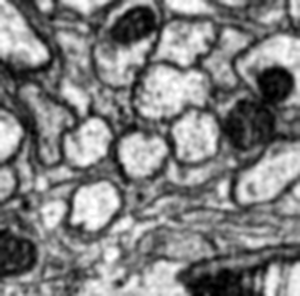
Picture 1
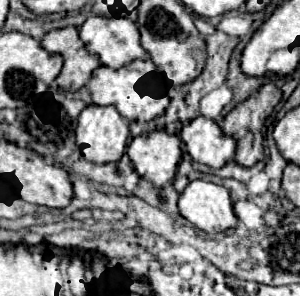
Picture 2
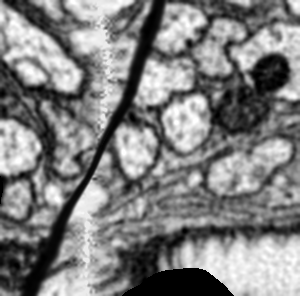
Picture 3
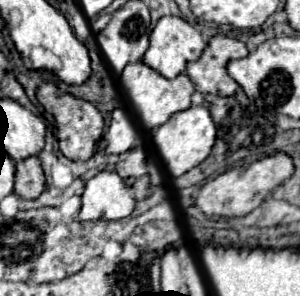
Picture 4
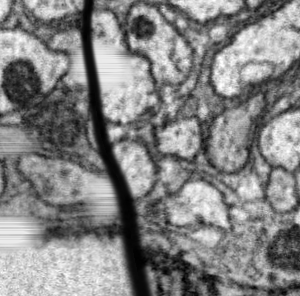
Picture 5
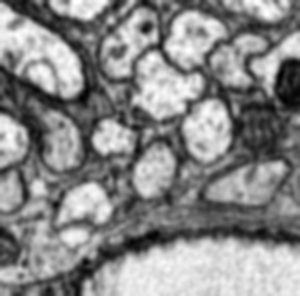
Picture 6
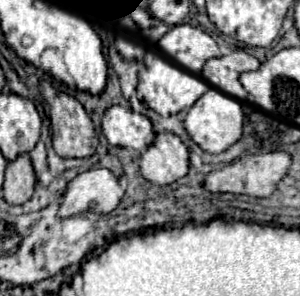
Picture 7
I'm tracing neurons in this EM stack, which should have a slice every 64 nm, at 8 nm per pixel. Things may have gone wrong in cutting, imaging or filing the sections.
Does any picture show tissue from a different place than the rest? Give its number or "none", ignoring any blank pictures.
none

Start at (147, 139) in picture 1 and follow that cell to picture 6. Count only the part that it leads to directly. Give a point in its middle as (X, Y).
(154, 173)

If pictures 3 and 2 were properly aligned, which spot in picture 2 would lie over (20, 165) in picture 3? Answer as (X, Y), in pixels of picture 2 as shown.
(294, 153)

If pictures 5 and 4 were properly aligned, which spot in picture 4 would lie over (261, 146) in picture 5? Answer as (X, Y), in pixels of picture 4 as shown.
(45, 137)

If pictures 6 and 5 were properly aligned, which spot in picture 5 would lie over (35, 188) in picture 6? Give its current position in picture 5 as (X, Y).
(253, 189)

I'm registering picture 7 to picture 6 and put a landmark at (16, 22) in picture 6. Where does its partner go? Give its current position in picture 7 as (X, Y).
(29, 3)

